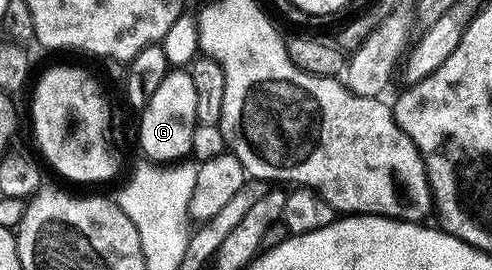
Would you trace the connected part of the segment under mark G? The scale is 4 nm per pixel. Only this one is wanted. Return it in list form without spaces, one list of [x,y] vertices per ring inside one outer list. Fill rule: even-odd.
[[[168,70],[165,81],[149,97],[147,106],[142,108],[139,119],[139,147],[147,154],[148,160],[159,165],[170,165],[183,161],[191,155],[193,133],[199,123],[197,117],[197,88],[193,85],[190,70]]]

